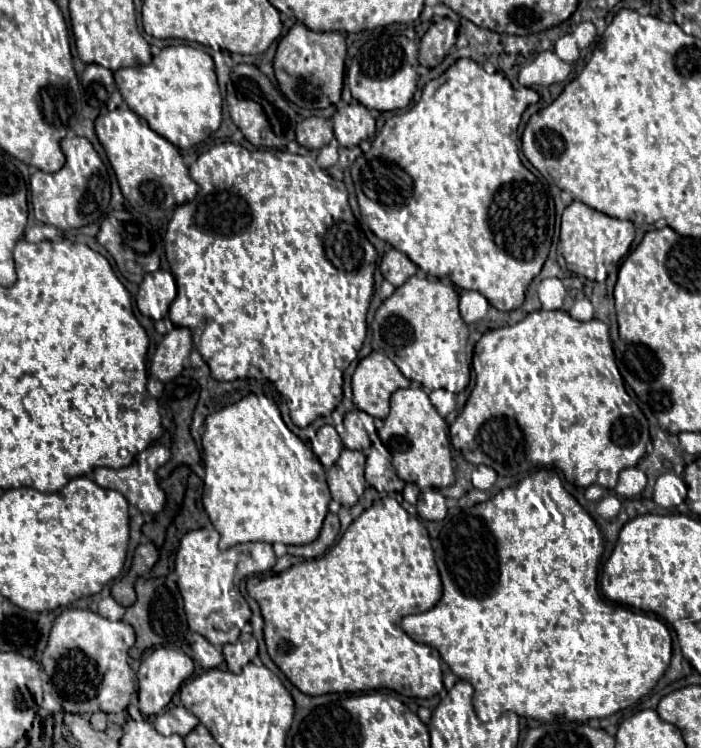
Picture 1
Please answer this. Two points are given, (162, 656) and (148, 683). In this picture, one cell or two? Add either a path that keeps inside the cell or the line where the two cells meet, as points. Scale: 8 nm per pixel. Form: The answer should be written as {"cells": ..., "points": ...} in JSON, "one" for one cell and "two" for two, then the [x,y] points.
{"cells":"one","points":[[160,677]]}

